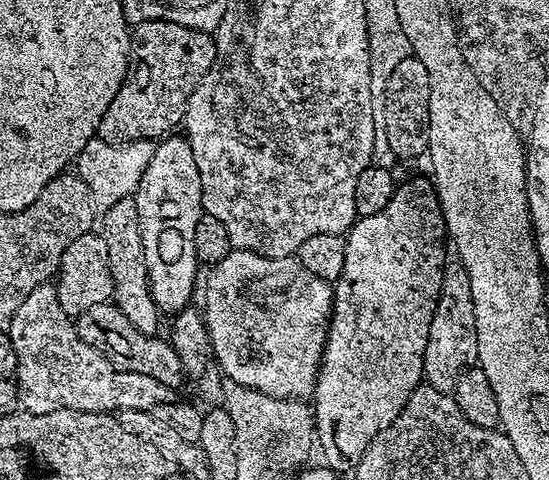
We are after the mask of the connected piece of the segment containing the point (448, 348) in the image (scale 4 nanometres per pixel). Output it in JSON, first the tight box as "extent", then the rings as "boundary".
{"extent":[424,265,478,392],"boundary":[[[450,265],[443,270],[440,297],[432,325],[428,329],[428,345],[424,345],[425,386],[453,392],[461,375],[478,363],[478,338],[476,337],[476,313],[472,305],[472,281],[460,265]]]}

